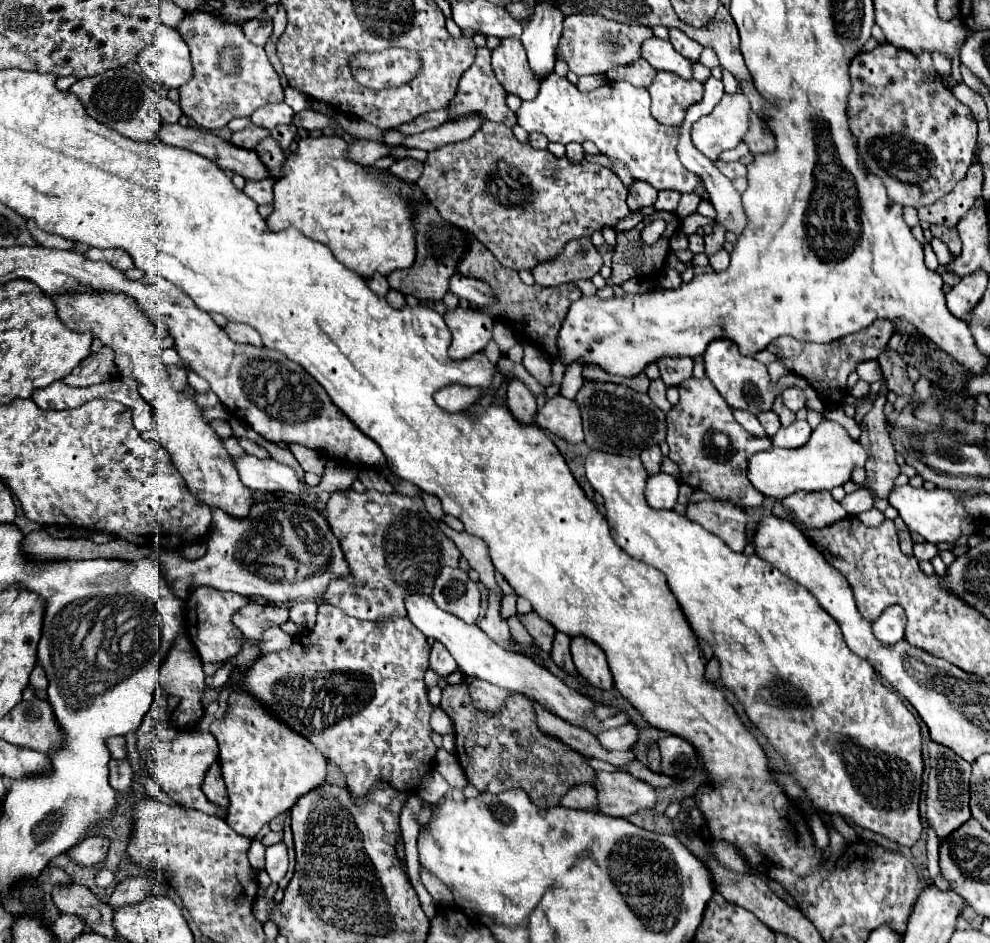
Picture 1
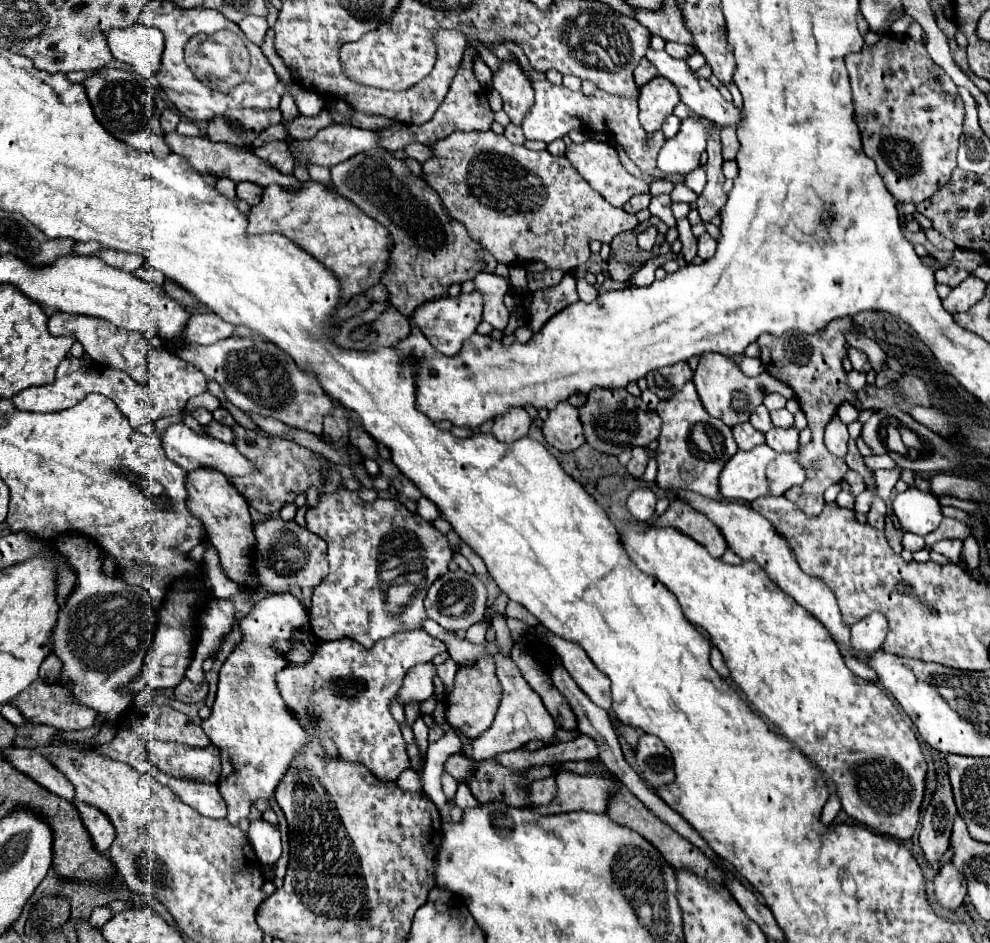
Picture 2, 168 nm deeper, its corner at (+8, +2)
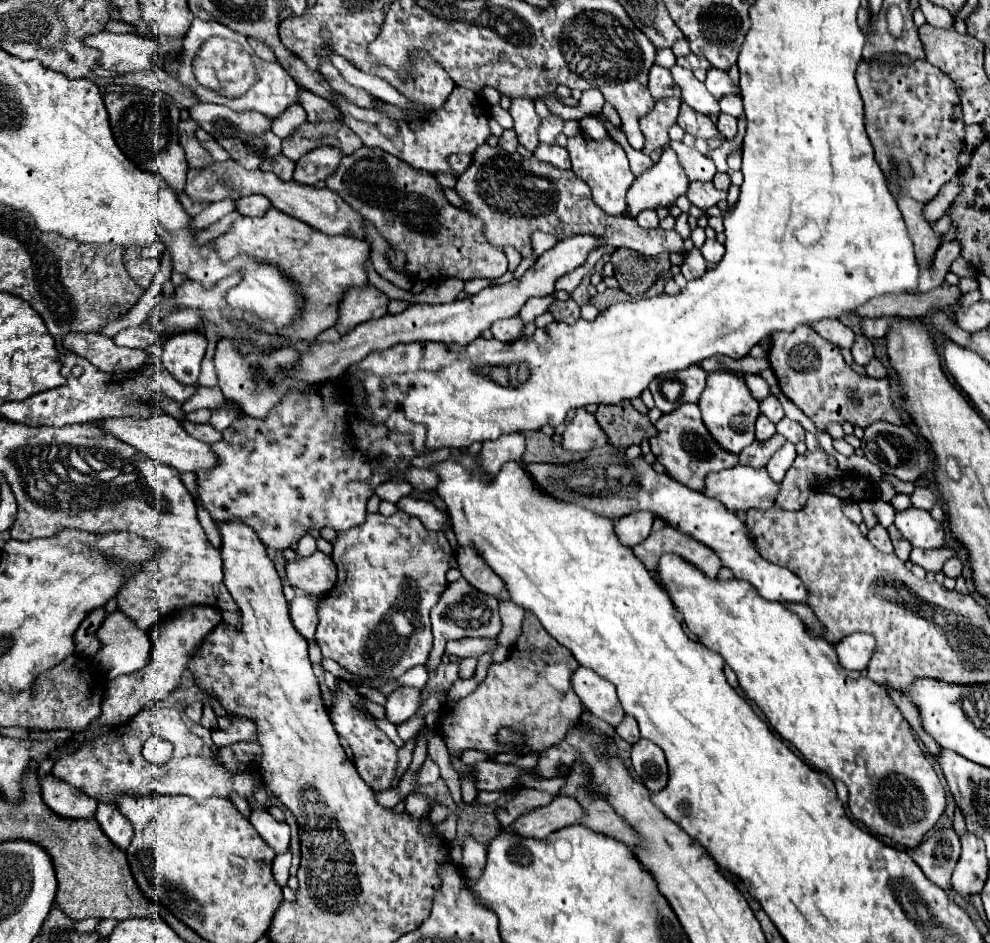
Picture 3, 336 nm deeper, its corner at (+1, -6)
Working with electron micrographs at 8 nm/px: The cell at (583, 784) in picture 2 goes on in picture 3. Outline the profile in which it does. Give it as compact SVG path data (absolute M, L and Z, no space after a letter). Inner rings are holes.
M559 794L553 798L551 804L543 808L535 808L527 812L527 816L521 816L515 826L505 826L507 832L519 832L521 836L535 836L539 840L547 838L551 832L561 830L571 824L579 824L585 818L585 810L581 804L565 794Z

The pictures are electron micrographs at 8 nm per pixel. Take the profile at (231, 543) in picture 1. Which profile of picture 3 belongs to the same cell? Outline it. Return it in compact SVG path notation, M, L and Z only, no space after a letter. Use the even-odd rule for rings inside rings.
M315 552L307 558L293 558L285 562L285 574L293 588L307 592L309 596L325 596L337 580L337 568L329 554Z

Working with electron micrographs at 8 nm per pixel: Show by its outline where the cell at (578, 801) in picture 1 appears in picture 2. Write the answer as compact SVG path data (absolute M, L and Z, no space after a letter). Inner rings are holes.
M544 778L544 780L536 780L528 786L528 798L532 800L532 804L542 806L542 804L550 804L552 798L556 794L556 782L554 778Z

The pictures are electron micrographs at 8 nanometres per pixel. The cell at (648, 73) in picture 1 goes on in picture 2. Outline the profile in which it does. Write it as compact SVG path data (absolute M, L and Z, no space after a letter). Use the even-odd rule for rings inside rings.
M642 58L642 62L640 62L638 68L634 70L634 80L636 80L636 84L638 84L638 86L644 86L644 84L648 84L650 80L654 80L656 76L658 76L656 68L654 68L646 58Z

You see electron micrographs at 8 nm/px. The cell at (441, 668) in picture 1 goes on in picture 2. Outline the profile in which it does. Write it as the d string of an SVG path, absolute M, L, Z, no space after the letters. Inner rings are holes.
M432 662L418 664L408 670L408 676L404 676L404 684L398 692L400 704L422 704L434 694L434 684L432 678L436 674L436 666Z

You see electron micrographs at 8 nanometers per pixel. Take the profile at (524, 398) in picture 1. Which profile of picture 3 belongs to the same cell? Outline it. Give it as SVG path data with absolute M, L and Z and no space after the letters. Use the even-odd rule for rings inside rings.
M523 432L505 434L499 436L497 440L483 442L483 448L479 452L479 464L485 476L491 478L501 470L505 462L521 458L523 452L525 452L525 434Z

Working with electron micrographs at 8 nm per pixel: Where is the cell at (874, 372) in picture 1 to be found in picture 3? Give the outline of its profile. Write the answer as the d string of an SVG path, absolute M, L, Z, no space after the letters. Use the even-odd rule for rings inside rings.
M859 336L859 340L855 342L855 348L853 348L851 352L853 352L853 360L855 360L857 364L861 364L861 366L867 366L867 364L875 358L875 354L873 354L873 344L871 344L871 340L865 338L865 336Z

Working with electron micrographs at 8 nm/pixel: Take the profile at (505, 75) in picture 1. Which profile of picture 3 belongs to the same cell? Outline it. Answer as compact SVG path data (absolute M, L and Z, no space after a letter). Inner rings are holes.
M513 98L511 100L511 108L509 108L513 120L515 120L515 126L513 130L517 132L517 138L519 142L527 148L527 150L535 150L539 140L537 140L537 130L539 130L539 124L541 124L541 118L537 116L535 112L535 106L533 106L533 100L531 98Z

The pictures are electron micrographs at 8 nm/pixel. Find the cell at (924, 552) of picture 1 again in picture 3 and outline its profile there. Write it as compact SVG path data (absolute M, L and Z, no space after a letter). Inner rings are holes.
M913 548L911 550L911 562L923 566L927 572L939 572L949 560L956 555L951 548L937 548L937 550L925 550L925 548Z

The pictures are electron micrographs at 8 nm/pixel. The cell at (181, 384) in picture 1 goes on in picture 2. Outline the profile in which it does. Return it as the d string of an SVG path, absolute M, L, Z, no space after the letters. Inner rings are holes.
M150 348L147 354L148 384L134 382L126 372L110 368L110 366L90 366L86 358L66 358L60 362L56 370L56 380L48 386L32 386L16 396L12 396L12 404L18 410L26 412L60 412L66 410L80 400L86 398L86 394L102 394L120 408L120 412L128 418L132 428L140 428L142 424L154 422L162 416L176 416L184 410L186 402L192 396L198 396L206 392L206 380L204 374L186 360L180 360L174 352L166 348Z

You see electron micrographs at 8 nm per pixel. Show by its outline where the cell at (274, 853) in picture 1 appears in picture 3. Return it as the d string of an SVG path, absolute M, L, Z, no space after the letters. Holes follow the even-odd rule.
M253 810L249 822L255 826L265 844L275 852L275 856L289 850L289 826L285 822L277 822L265 810Z

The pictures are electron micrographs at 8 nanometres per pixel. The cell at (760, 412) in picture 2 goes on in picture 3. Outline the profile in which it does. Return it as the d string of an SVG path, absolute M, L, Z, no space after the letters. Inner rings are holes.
M761 414L759 418L757 418L757 424L755 424L755 436L757 436L757 440L767 440L767 438L771 438L775 434L775 424L765 416L765 414Z

